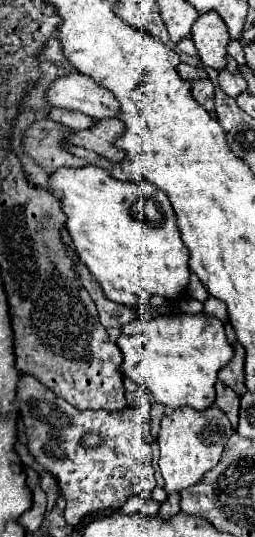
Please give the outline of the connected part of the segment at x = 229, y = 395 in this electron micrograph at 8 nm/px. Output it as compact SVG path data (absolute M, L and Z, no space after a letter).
M221 381L215 383L215 391L217 391L217 397L215 397L213 405L219 407L221 411L225 411L227 419L235 427L237 425L237 415L239 415L239 395L231 387L225 387L225 383L221 383Z

